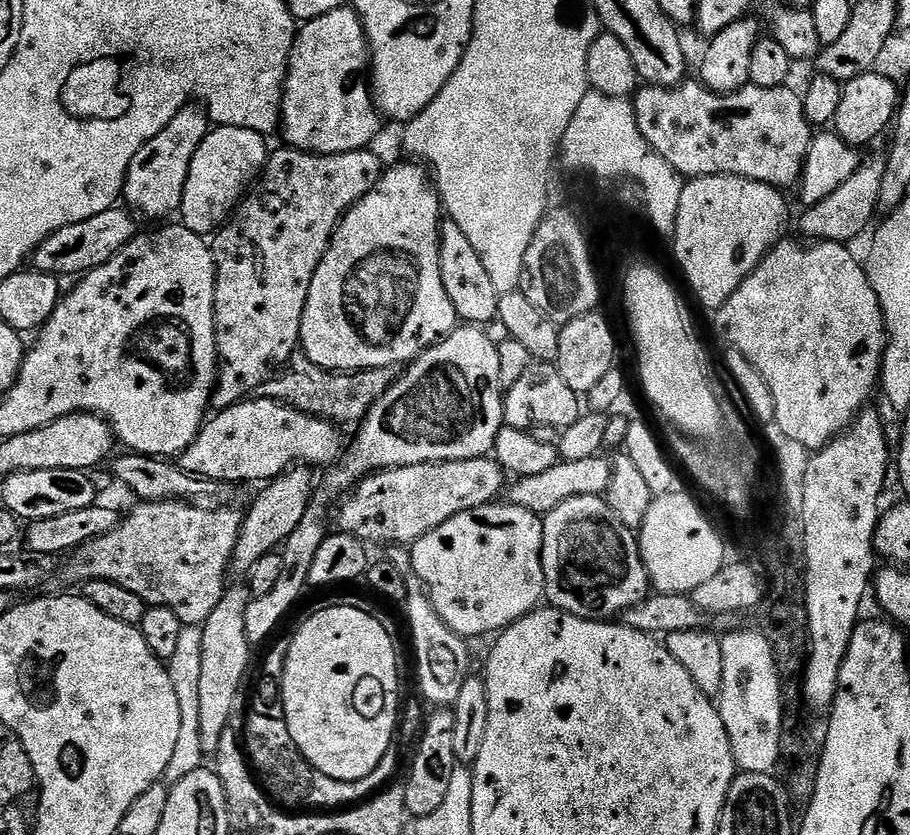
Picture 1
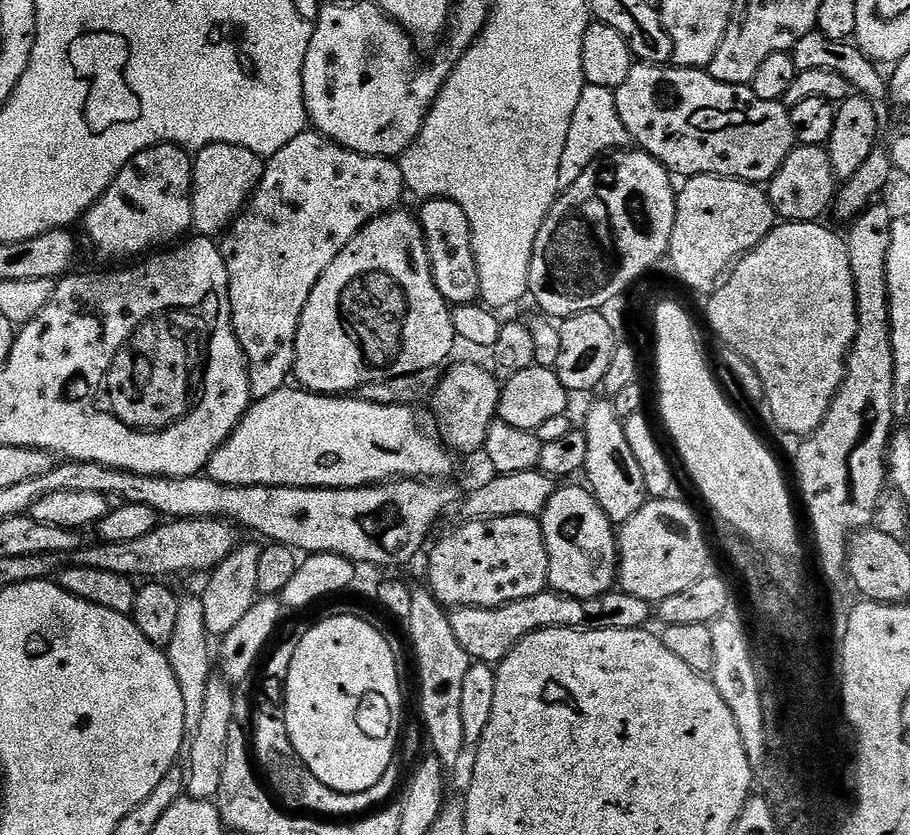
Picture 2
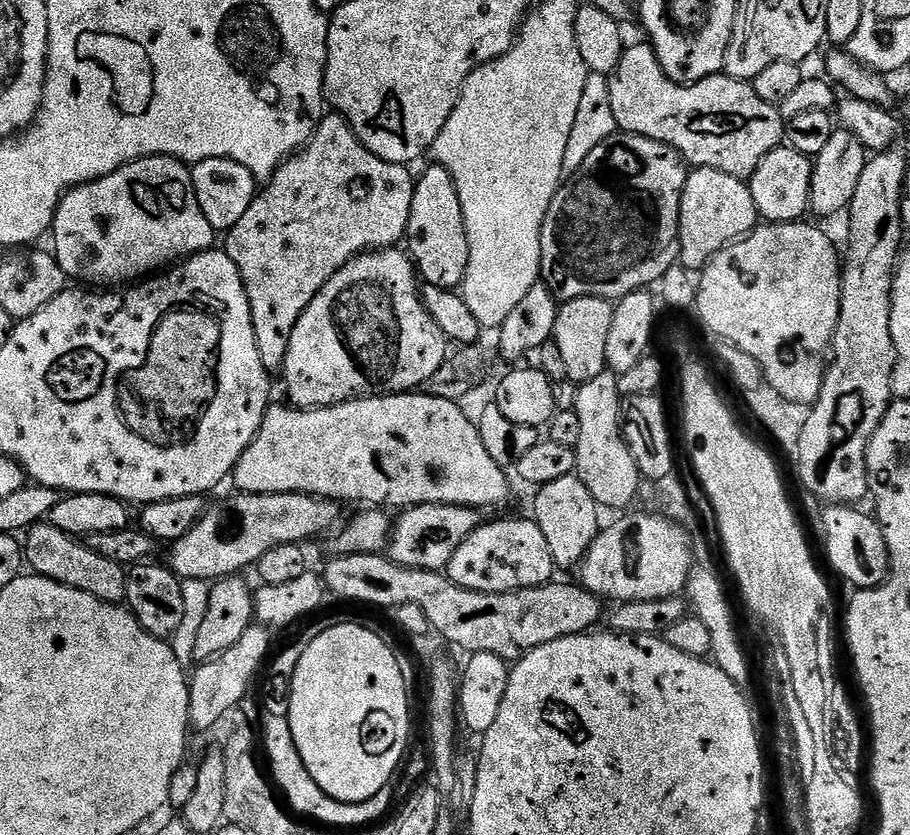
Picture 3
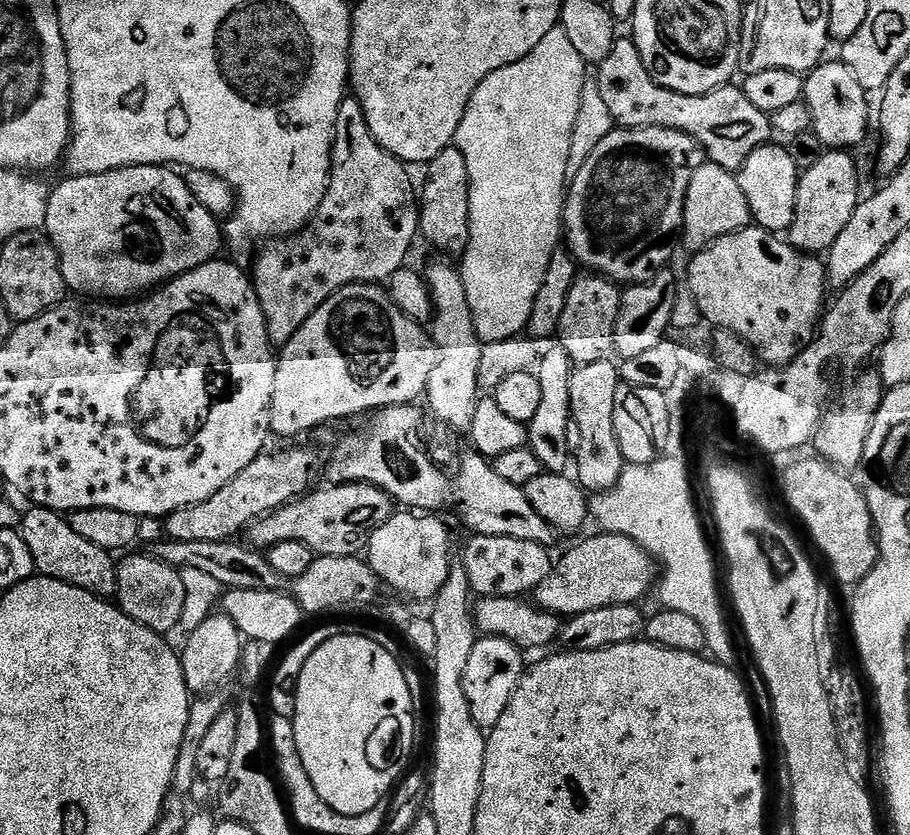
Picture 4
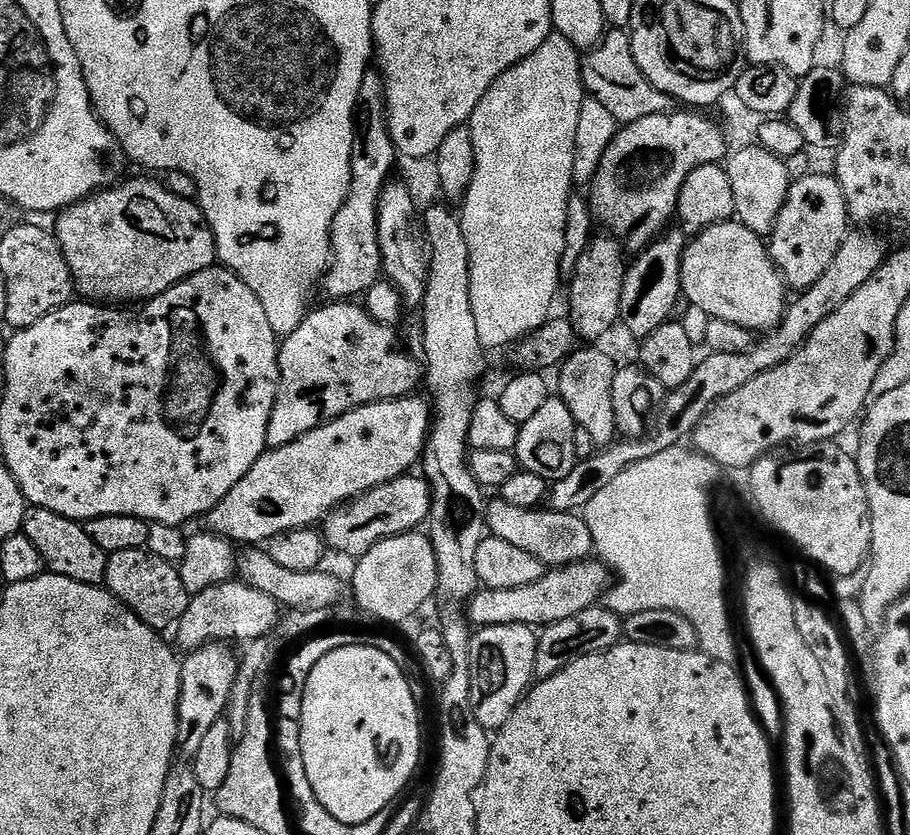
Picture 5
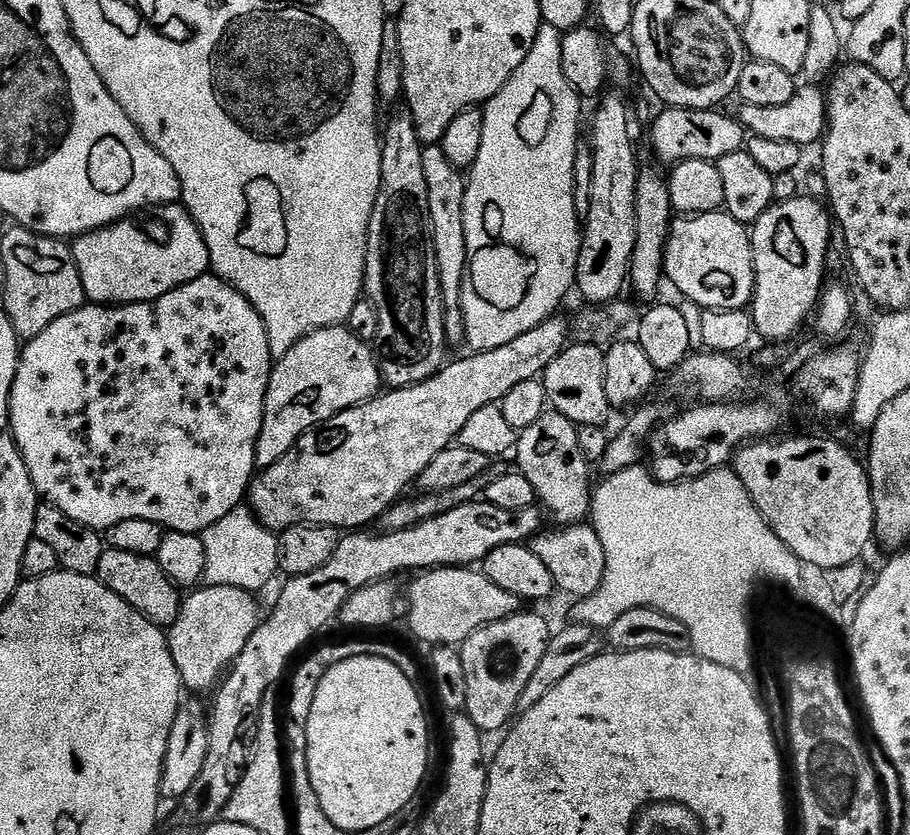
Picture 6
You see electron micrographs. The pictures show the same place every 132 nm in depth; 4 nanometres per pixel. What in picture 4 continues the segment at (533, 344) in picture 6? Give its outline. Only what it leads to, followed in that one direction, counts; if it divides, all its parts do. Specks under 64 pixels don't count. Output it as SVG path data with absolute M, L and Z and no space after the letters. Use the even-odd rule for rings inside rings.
M288 448L285 452L265 451L242 474L234 474L218 494L210 494L206 502L194 502L194 506L182 506L182 510L174 510L169 516L163 517L164 534L169 540L178 542L222 542L223 540L232 540L239 532L247 533L252 525L264 516L278 511L282 506L286 506L291 500L299 500L317 483L316 471L322 468L320 456L316 452L311 452L308 448Z

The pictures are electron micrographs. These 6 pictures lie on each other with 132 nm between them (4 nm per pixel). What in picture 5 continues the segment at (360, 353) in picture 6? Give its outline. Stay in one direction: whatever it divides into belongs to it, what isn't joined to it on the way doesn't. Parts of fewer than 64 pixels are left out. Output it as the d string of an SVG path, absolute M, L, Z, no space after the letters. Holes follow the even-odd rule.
M328 302L325 308L309 311L304 320L298 326L298 330L294 330L294 334L283 337L280 344L280 385L276 388L276 401L272 407L270 414L270 426L268 427L268 448L281 448L290 442L294 442L298 438L302 438L302 434L306 434L310 430L314 430L323 424L329 424L332 420L337 420L342 414L346 414L350 410L360 408L363 404L373 404L379 400L396 400L400 396L409 395L413 391L412 388L416 383L421 383L422 368L419 363L416 364L404 352L396 352L396 336L389 325L376 321L374 317L367 311L364 306L356 302Z

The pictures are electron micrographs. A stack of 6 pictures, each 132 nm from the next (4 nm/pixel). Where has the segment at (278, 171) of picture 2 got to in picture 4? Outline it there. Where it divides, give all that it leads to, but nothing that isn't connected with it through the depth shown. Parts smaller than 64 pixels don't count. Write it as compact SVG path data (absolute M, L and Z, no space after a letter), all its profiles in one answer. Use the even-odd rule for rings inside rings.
M345 98L336 123L336 137L332 143L332 177L318 210L295 236L269 240L255 253L256 269L250 279L256 285L258 302L266 318L266 330L273 345L283 346L298 334L298 330L340 288L347 284L380 284L405 267L408 251L418 240L420 206L418 188L408 177L409 169L403 160L392 156L370 134L366 114L354 98Z

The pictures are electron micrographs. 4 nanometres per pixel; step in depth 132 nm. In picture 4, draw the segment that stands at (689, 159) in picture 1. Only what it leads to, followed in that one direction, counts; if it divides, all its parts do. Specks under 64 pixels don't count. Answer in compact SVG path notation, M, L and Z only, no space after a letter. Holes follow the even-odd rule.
M631 38L617 39L608 57L595 69L594 78L598 82L598 90L602 90L606 106L610 109L613 125L622 128L673 128L690 134L690 138L694 138L704 147L705 157L728 172L739 170L746 162L746 158L750 158L750 154L758 150L758 146L769 143L774 136L771 115L758 110L758 106L754 106L754 102L746 98L743 87L725 86L715 88L713 92L706 94L687 96L674 90L666 90L666 86L654 82L654 78L642 62L642 54L638 54L635 40Z

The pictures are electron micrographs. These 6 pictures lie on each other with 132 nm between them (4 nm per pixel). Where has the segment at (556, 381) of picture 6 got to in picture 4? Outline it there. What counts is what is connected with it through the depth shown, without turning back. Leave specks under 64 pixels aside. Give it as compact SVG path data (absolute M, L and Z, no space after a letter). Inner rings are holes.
M606 359L579 365L570 378L572 423L578 441L574 452L574 476L581 488L589 493L596 492L592 494L609 492L626 467L622 446L618 446L618 434L614 434L614 394L618 394L622 381L619 367L612 363L611 359Z

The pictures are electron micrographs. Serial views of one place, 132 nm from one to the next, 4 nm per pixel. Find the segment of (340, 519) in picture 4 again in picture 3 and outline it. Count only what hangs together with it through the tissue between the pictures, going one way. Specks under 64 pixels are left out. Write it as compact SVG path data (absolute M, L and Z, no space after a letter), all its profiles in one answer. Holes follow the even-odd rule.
M246 492L243 494L233 495L233 500L228 500L224 504L224 508L209 507L205 511L204 517L196 523L190 530L190 534L182 534L182 538L171 541L168 552L168 560L166 559L167 567L171 568L181 580L207 580L215 582L224 579L225 576L234 576L243 573L243 568L251 569L262 558L262 554L267 554L274 546L282 546L283 544L298 544L303 545L304 540L312 540L319 532L324 532L336 519L340 516L341 505L339 503L325 500L318 496L304 496L301 492L275 492L274 494L258 494L257 492Z

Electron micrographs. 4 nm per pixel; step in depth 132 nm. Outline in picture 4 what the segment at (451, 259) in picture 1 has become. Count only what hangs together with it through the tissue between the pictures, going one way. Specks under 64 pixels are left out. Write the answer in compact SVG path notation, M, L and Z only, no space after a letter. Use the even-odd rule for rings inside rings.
M455 146L447 148L427 164L426 172L428 177L418 196L419 235L430 247L440 251L437 253L448 258L463 257L470 242L470 174L466 170L466 158L462 158L462 150Z

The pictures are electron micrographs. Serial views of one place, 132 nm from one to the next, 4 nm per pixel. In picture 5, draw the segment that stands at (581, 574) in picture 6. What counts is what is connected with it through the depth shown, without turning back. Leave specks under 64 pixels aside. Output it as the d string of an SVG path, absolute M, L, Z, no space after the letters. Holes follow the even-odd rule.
M499 498L493 499L486 508L486 528L489 533L502 542L511 542L526 550L526 554L534 554L538 562L549 569L565 568L568 564L577 564L593 555L590 526L586 526L583 515L574 512L553 512L510 506L510 502Z

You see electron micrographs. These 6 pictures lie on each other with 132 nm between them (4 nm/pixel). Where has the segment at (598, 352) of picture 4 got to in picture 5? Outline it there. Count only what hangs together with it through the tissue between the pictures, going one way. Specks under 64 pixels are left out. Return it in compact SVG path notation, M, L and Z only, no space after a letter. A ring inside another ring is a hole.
M607 234L593 235L592 241L578 258L578 266L571 274L568 288L568 311L566 316L571 321L577 337L584 342L595 342L615 324L620 323L620 303L622 302L622 282L626 271L626 253L619 240L613 240Z

